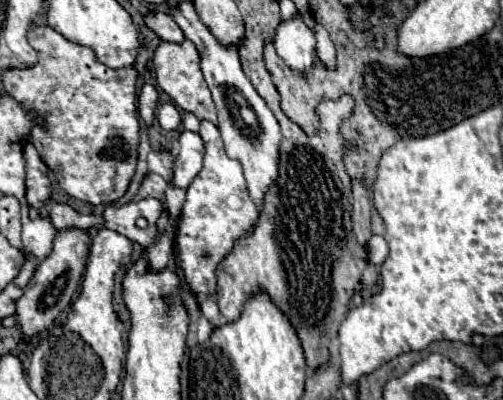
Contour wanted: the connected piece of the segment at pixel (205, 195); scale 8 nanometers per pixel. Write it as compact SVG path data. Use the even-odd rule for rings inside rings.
M202 121L200 137L206 141L204 167L186 189L186 201L182 207L182 223L178 227L178 251L180 267L194 293L216 293L214 271L222 257L234 247L234 241L250 233L258 219L258 207L254 205L242 167L236 159L230 159L224 151L218 127L212 121Z

